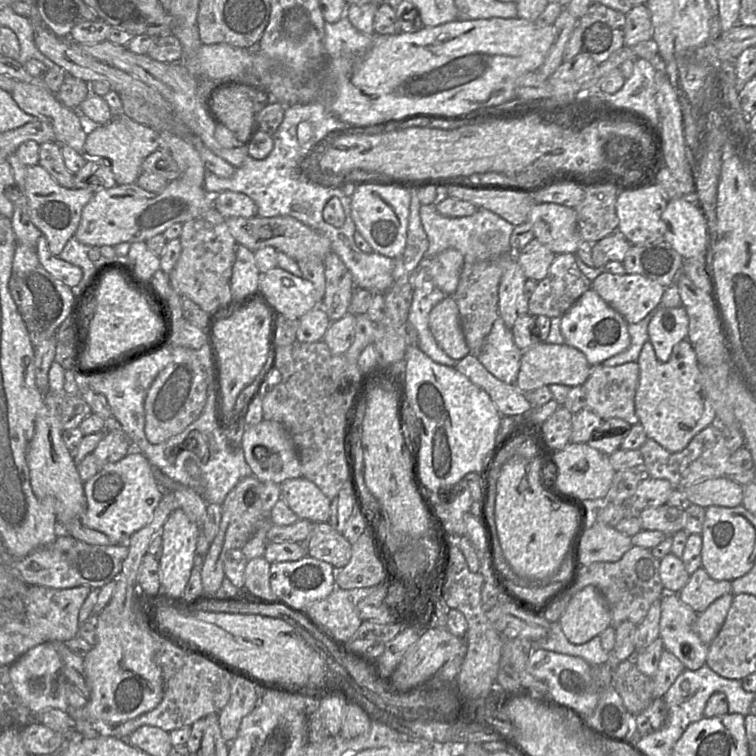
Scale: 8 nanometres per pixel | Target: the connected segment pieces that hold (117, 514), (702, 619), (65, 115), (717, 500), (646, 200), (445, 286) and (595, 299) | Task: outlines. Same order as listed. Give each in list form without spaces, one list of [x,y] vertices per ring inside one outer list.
[[[132,450],[121,460],[103,466],[84,484],[86,510],[81,516],[83,524],[105,534],[111,543],[126,543],[132,534],[151,521],[163,498],[152,469],[152,464],[139,450]]]
[[[726,594],[714,601],[705,611],[698,614],[693,631],[705,644],[710,644],[722,628],[734,596]]]
[[[16,81],[11,94],[21,110],[52,126],[58,144],[84,154],[87,134],[82,128],[79,113],[64,106],[55,93],[46,88]]]
[[[727,478],[697,482],[681,490],[693,505],[703,508],[742,506],[743,486]]]
[[[645,183],[617,189],[618,233],[632,245],[664,241],[666,224],[662,214],[669,200],[663,191]]]
[[[447,248],[432,257],[423,257],[410,273],[412,287],[420,288],[428,282],[447,295],[455,292],[464,264],[463,255],[455,248]]]
[[[592,288],[588,289],[560,319],[560,332],[564,343],[581,351],[591,366],[602,364],[629,347],[631,339],[628,326],[622,315]]]

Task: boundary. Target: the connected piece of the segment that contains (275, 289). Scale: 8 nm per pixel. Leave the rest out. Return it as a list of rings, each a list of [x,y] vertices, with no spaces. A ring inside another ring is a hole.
[[[279,267],[260,274],[256,292],[278,315],[299,319],[318,306],[313,284]]]

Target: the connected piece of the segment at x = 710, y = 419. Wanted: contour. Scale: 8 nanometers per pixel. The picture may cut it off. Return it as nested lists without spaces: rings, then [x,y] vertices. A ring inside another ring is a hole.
[[[687,339],[683,340],[674,346],[670,358],[662,362],[656,357],[651,342],[647,341],[641,349],[637,364],[639,365],[639,381],[635,395],[635,411],[640,424],[645,429],[648,438],[667,451],[671,453],[683,451],[700,431],[712,425],[715,420],[715,412],[702,393],[701,372],[694,348]]]

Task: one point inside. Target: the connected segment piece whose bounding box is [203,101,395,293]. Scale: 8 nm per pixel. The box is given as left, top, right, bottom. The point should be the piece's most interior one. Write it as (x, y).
(277, 186)

